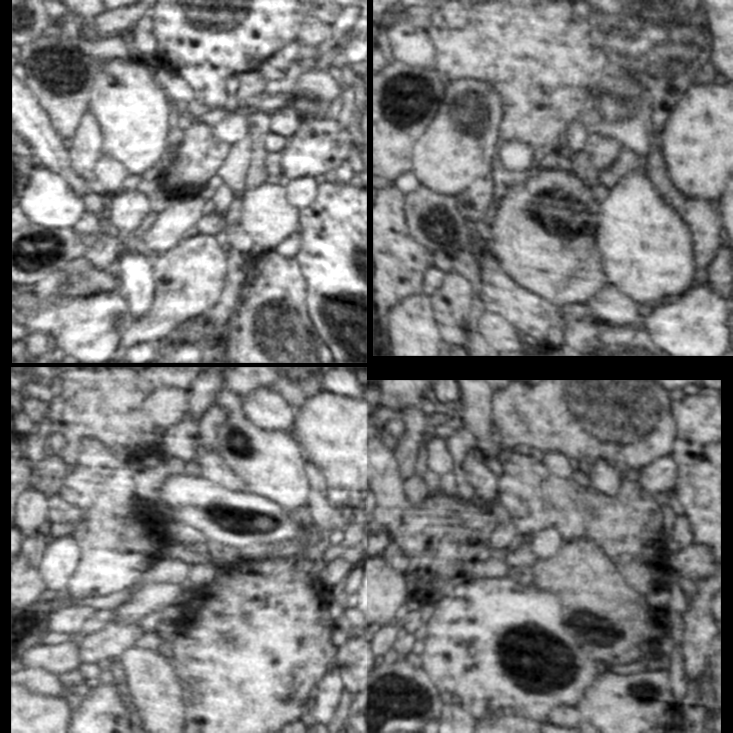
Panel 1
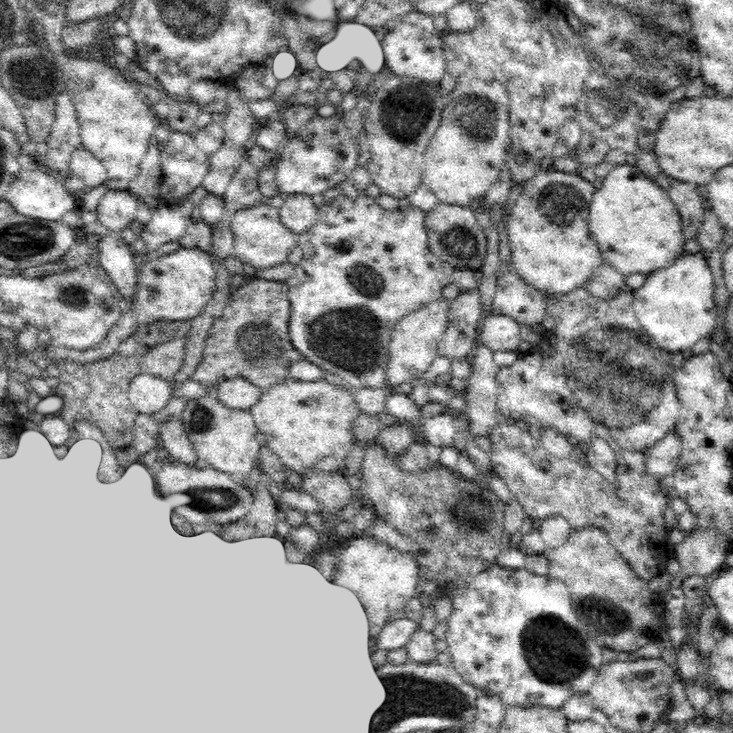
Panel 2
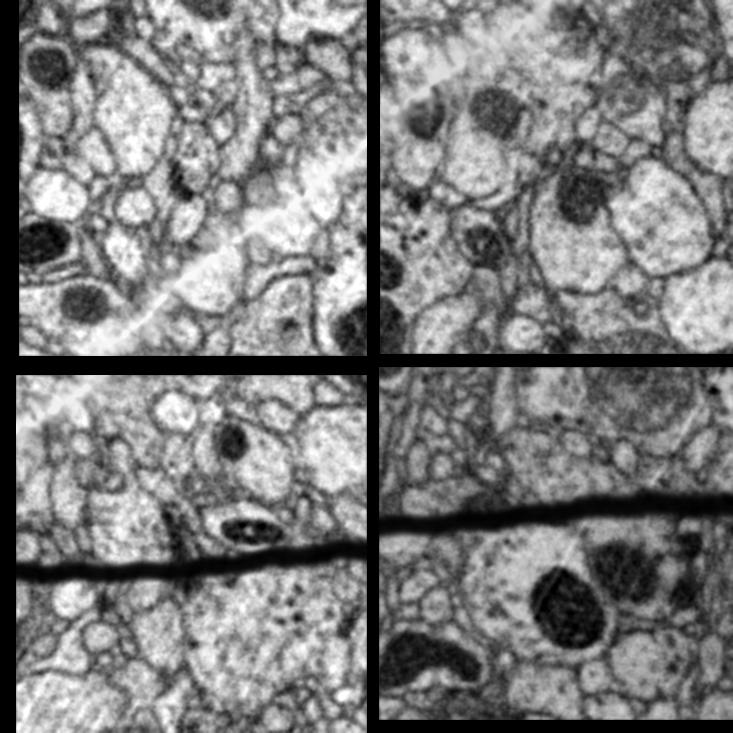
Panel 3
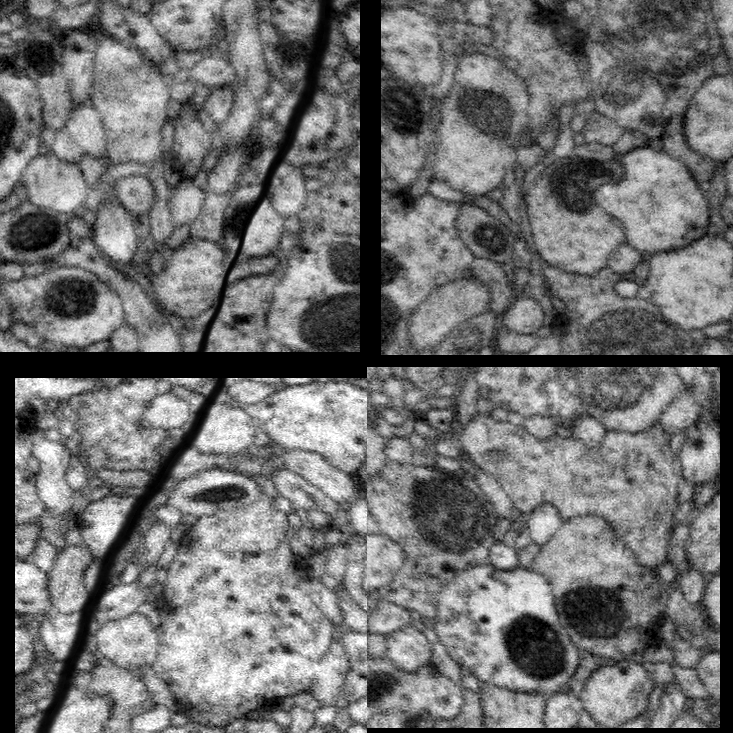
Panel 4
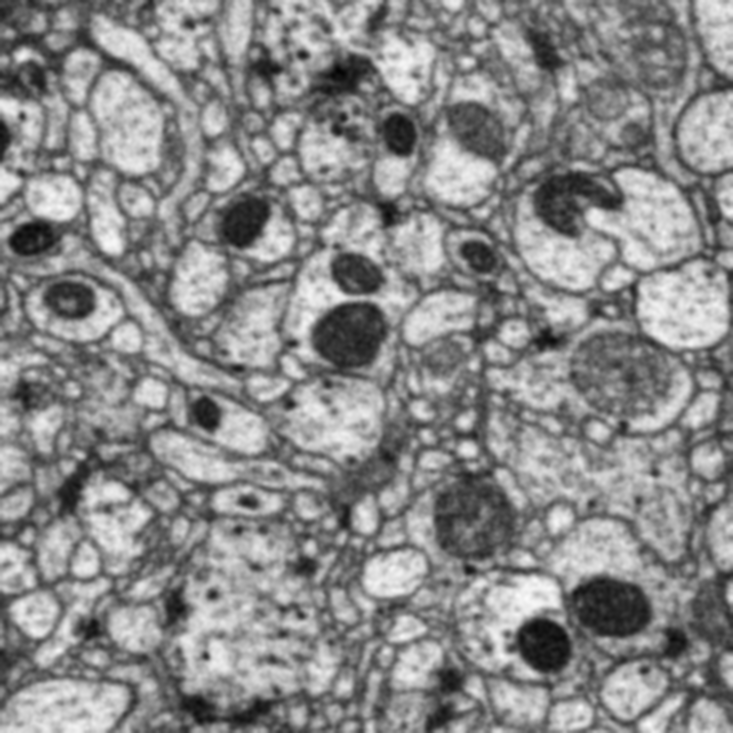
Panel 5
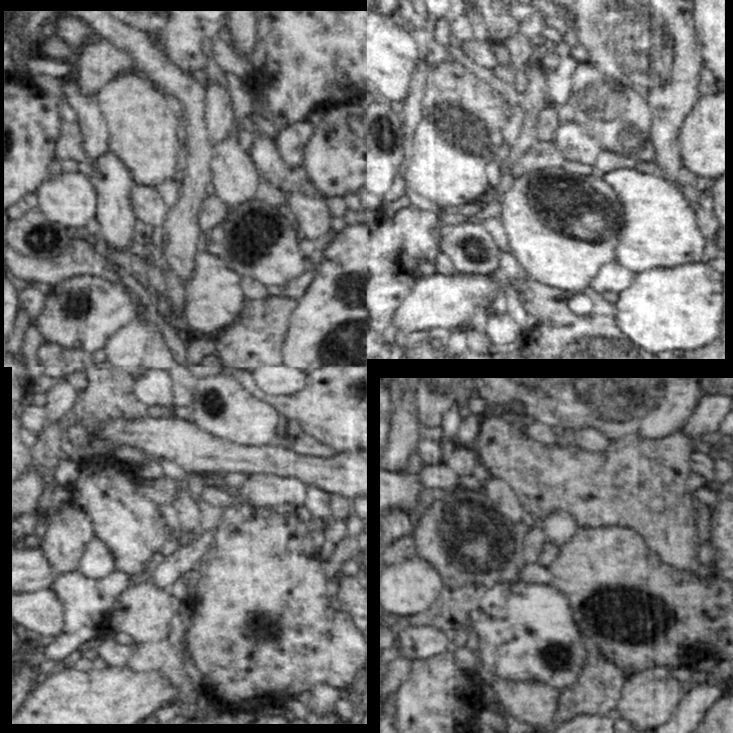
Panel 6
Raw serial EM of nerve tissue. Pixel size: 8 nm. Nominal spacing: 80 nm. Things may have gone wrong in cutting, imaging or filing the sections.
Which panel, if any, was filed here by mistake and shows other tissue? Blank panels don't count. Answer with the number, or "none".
none

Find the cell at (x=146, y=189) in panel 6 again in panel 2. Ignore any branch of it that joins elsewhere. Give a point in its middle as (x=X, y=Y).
(x=118, y=209)

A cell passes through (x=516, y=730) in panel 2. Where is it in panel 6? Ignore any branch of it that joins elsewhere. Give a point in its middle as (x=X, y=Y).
(x=533, y=703)

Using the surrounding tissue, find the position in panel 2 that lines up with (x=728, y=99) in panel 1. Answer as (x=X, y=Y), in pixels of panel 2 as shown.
(x=712, y=113)

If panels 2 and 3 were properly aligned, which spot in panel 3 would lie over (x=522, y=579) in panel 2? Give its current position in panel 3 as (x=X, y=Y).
(x=537, y=531)

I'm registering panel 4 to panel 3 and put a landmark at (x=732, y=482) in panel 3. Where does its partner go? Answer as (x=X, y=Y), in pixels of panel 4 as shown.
(x=704, y=461)

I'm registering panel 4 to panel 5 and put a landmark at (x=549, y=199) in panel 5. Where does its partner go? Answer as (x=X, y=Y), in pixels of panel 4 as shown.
(x=563, y=181)

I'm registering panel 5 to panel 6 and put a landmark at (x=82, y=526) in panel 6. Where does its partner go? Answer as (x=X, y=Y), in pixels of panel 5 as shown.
(x=80, y=527)

